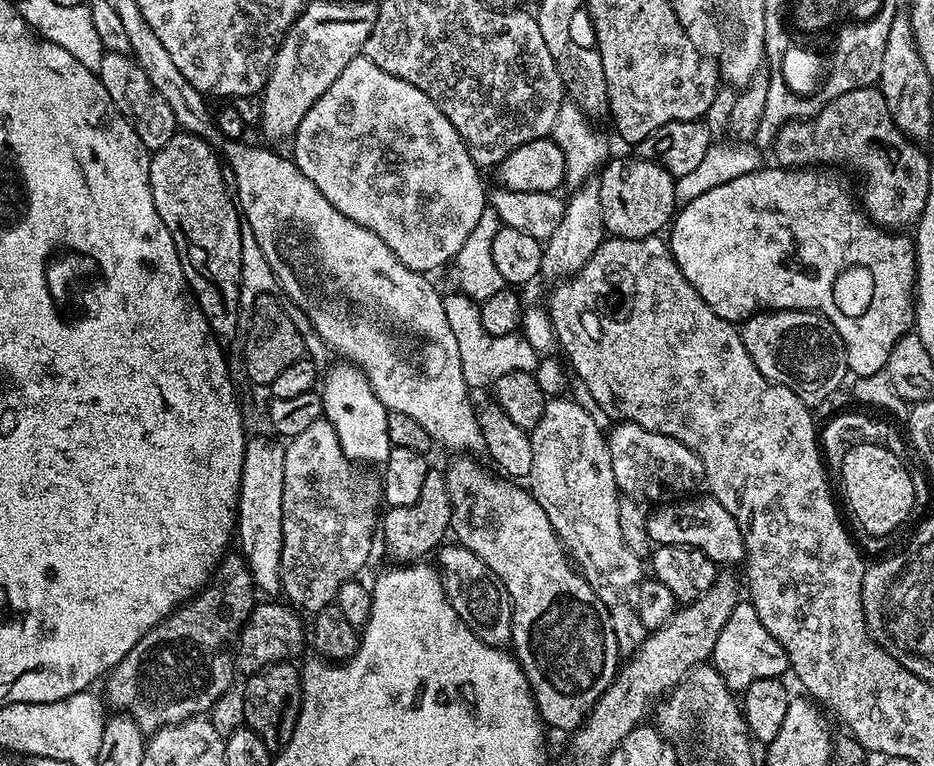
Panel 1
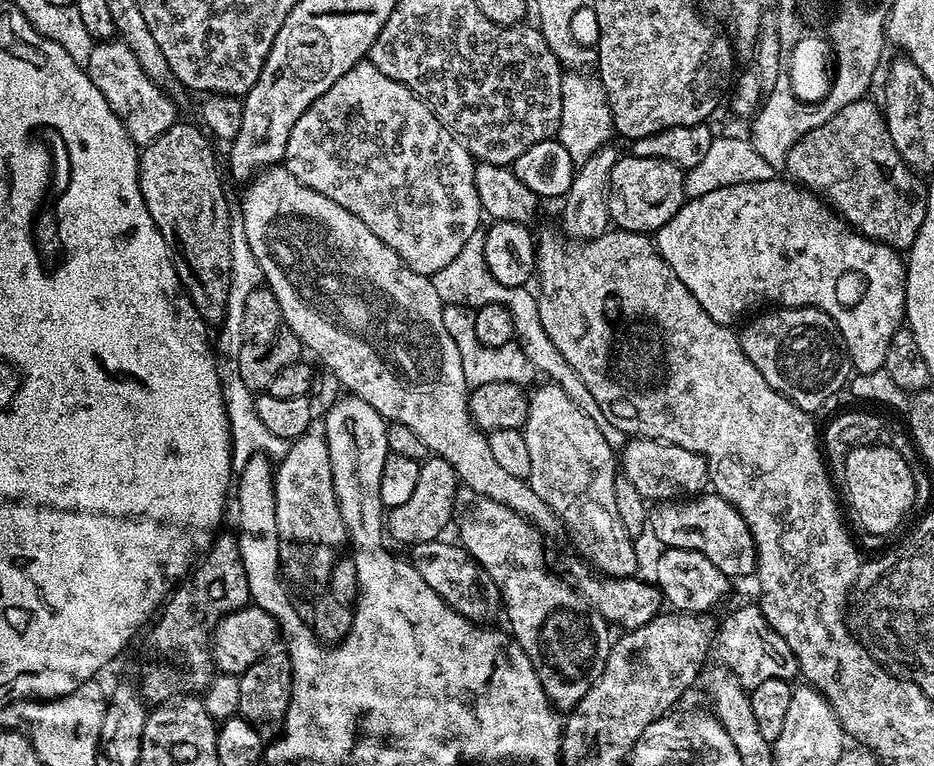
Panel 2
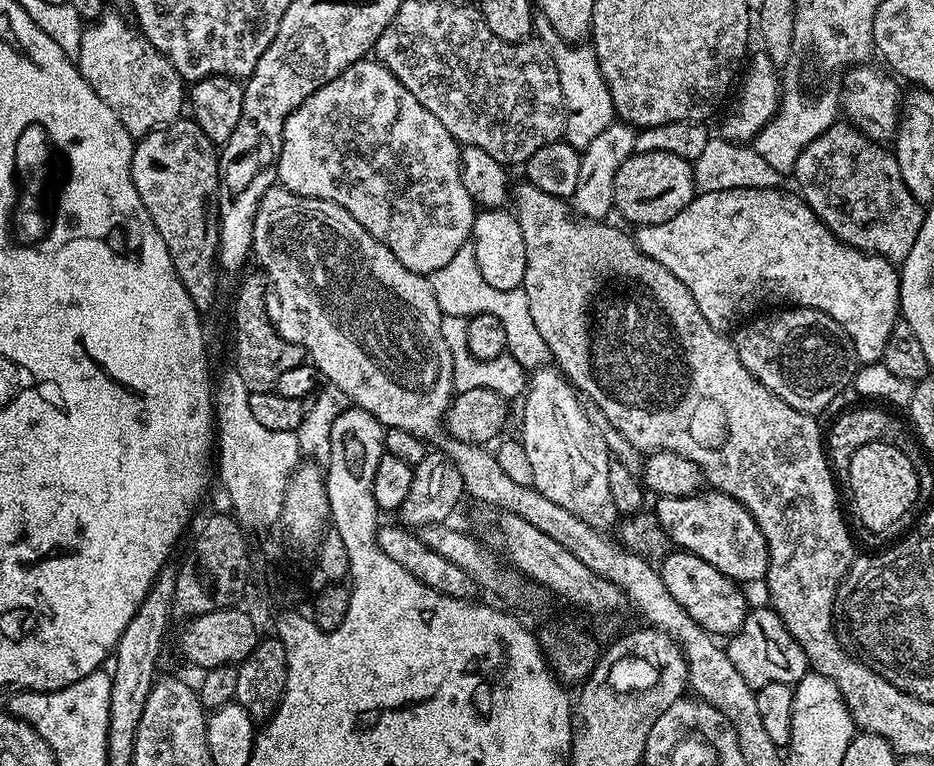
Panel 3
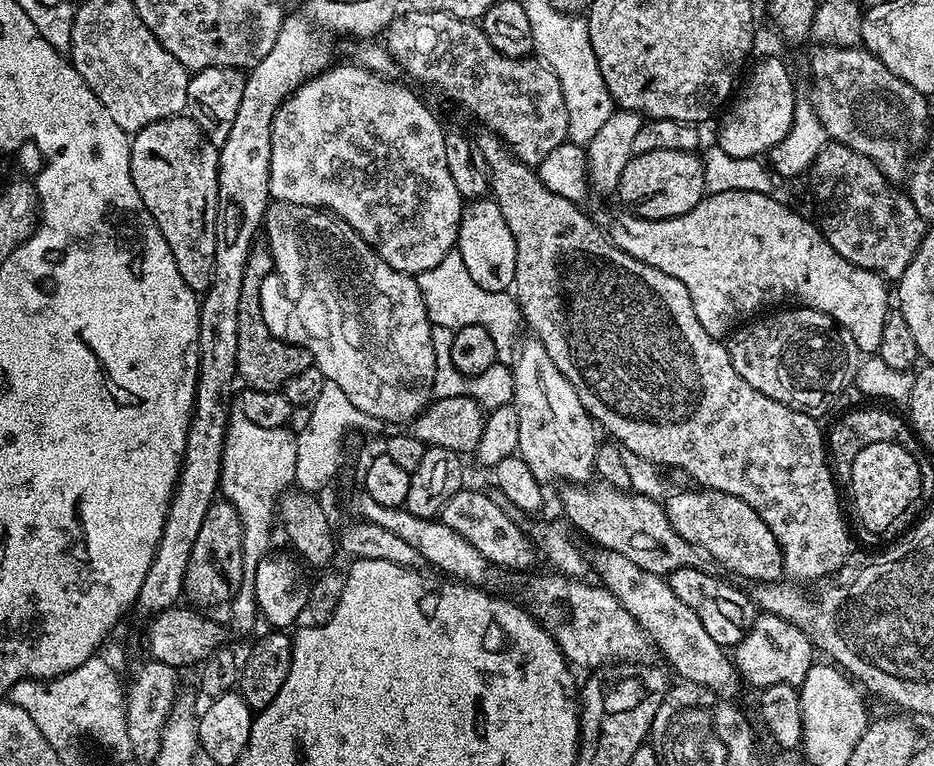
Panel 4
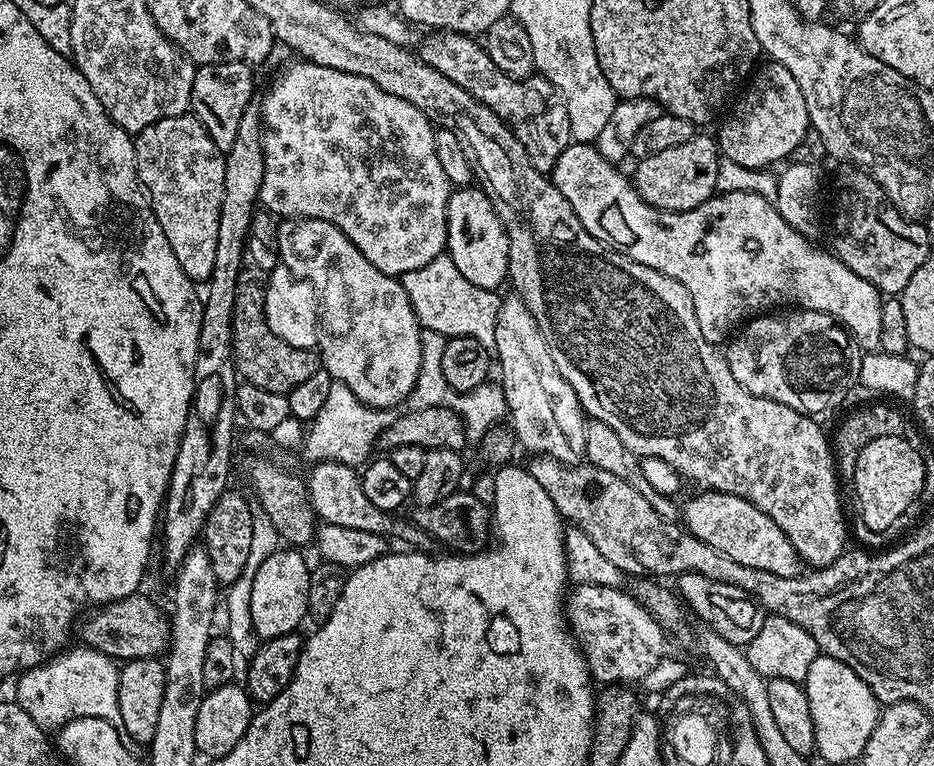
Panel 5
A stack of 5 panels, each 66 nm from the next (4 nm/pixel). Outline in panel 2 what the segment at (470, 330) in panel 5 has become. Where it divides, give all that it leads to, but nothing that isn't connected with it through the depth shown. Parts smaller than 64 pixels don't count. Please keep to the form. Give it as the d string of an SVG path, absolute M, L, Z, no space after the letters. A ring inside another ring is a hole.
M477 230L466 238L466 246L454 257L450 266L442 266L430 277L434 290L438 290L438 298L445 305L457 304L458 306L470 307L477 310L488 303L500 303L513 316L515 328L515 343L524 351L524 360L535 366L537 373L544 374L549 371L548 352L550 356L550 345L546 330L542 327L542 320L538 318L538 306L536 296L528 293L527 287L511 288L502 286L494 274L486 266L486 254L484 253L484 232Z

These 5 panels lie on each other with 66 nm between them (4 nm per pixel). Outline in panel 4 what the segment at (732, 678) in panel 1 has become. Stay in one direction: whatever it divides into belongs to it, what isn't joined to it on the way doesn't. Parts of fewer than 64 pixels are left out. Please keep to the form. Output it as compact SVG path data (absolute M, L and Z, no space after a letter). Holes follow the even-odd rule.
M765 612L757 615L754 626L742 638L742 642L734 645L734 663L739 677L746 683L753 684L756 690L775 684L795 684L799 686L813 666L814 645L812 639L797 626Z

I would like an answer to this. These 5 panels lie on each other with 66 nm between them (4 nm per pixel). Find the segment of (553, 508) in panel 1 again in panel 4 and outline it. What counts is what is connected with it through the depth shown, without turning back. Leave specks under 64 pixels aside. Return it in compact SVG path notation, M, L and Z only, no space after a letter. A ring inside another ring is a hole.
M528 338L524 345L519 345L520 353L516 356L516 365L511 365L513 376L512 399L518 408L519 433L518 433L518 456L524 459L526 467L532 471L536 480L560 480L569 485L587 485L593 479L596 471L596 440L597 425L590 413L584 409L574 386L554 366L550 354L546 354L546 346L535 338Z

